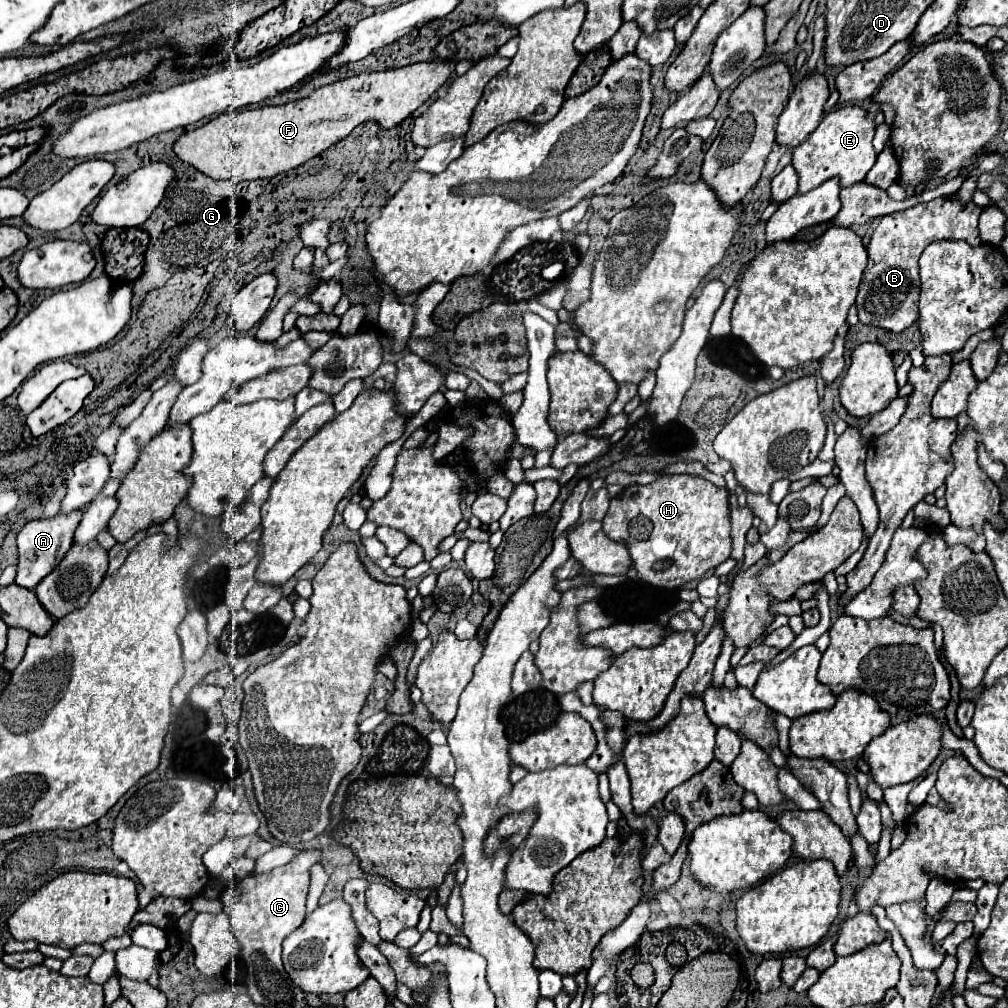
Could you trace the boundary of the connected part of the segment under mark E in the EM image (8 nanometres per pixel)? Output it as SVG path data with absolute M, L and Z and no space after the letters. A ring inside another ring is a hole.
M838 106L828 112L820 126L798 148L794 148L792 164L800 176L798 190L808 192L832 176L840 176L842 188L864 180L876 160L876 150L872 146L874 128L874 116L862 106Z

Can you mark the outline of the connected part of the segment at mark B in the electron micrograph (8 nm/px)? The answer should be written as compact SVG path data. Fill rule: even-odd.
M936 198L884 216L868 244L868 266L862 274L860 292L856 298L860 322L886 328L890 332L902 332L914 324L918 320L918 258L922 250L930 242L938 240L964 240L970 246L982 244L978 234L978 218L982 210L982 206L972 202Z

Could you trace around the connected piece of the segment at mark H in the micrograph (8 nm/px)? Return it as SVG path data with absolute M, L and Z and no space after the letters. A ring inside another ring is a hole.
M696 474L658 476L652 484L624 488L616 498L612 498L612 504L602 522L604 532L612 540L624 542L628 546L638 576L654 588L674 590L686 582L700 580L708 570L728 560L732 552L728 490L718 488L710 480Z

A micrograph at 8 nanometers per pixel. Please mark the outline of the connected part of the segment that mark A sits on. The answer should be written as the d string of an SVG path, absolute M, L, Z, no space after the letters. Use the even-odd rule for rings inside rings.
M84 508L82 510L74 510L70 514L56 514L54 518L38 518L28 522L20 534L18 534L18 576L16 576L16 584L24 586L24 588L36 588L38 582L48 576L54 566L64 558L64 554L68 552L68 548L74 544L74 530L78 528L80 520L82 520Z

